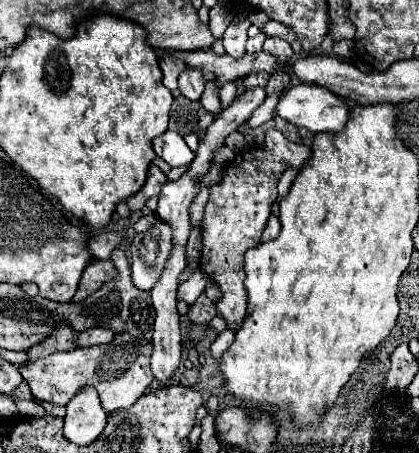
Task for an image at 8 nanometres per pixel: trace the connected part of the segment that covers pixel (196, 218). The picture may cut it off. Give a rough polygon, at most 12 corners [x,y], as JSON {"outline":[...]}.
{"outline":[[209,188],[200,190],[189,207],[192,227],[201,226]]}

